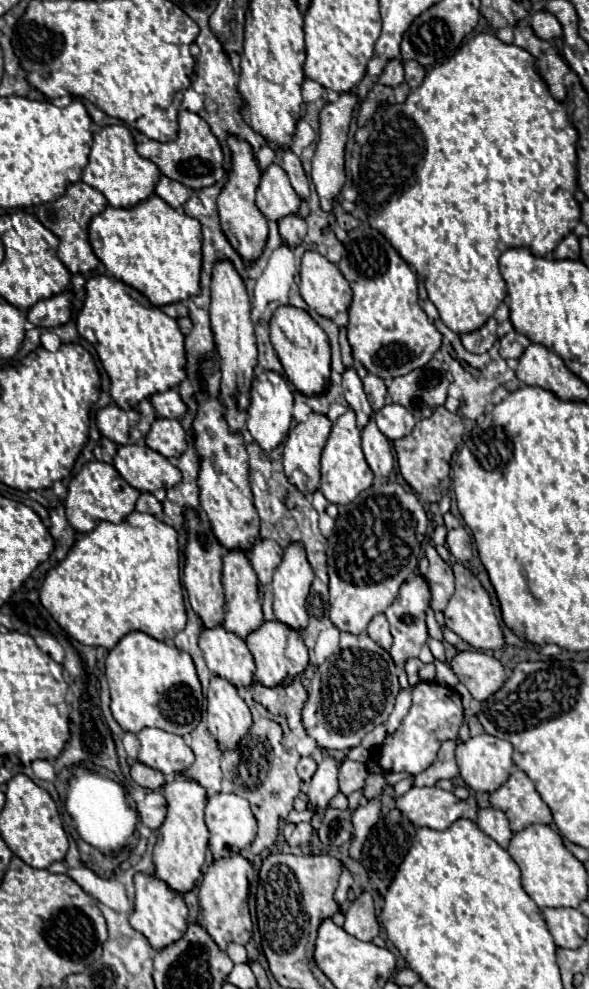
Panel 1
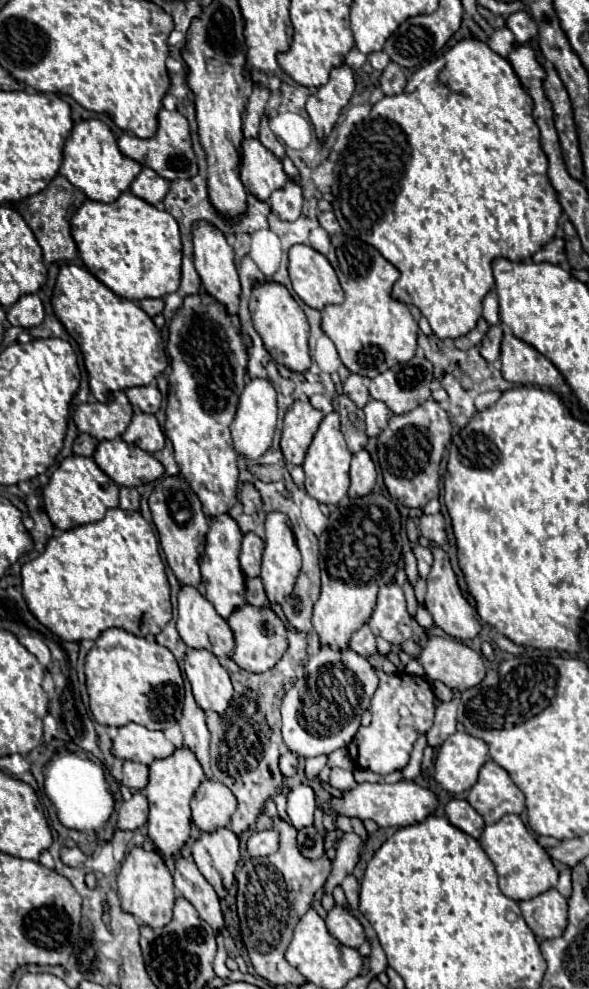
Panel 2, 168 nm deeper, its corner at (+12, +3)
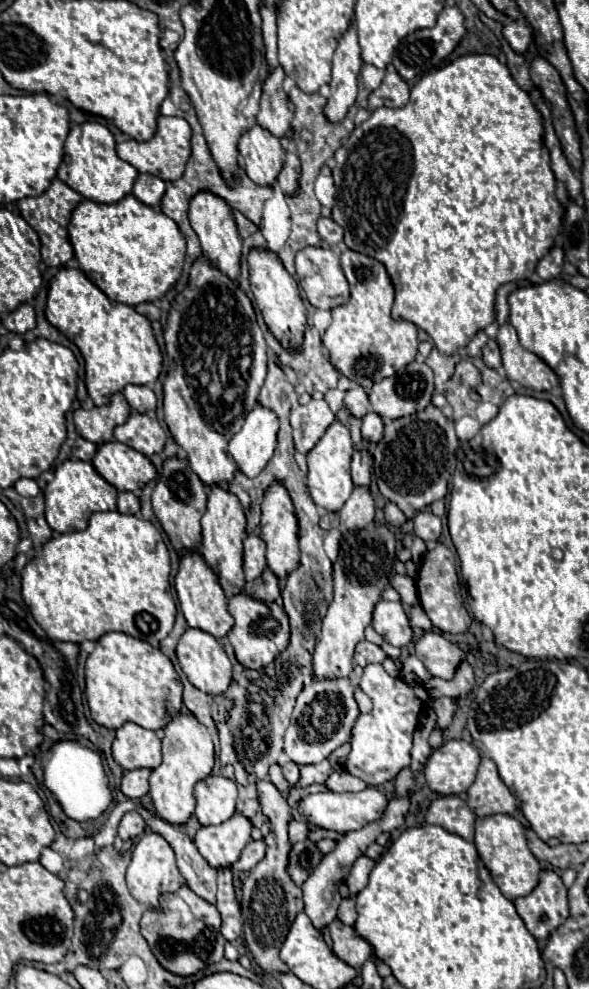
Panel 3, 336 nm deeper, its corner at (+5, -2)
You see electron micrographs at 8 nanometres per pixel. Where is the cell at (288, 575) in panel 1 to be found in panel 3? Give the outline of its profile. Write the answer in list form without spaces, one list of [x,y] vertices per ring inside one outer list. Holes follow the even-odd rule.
[[[273,481],[261,503],[261,539],[267,543],[267,565],[277,577],[287,577],[299,565],[299,539],[297,539],[297,517],[293,501],[281,481]]]

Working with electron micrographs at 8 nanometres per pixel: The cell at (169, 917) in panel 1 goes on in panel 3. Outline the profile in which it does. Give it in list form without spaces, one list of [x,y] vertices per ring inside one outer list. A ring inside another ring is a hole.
[[[147,831],[139,839],[139,843],[133,847],[131,863],[127,867],[127,885],[129,885],[131,895],[151,909],[159,909],[161,893],[173,893],[183,885],[183,877],[179,875],[179,869],[175,863],[175,853],[173,853],[171,845],[159,833]]]

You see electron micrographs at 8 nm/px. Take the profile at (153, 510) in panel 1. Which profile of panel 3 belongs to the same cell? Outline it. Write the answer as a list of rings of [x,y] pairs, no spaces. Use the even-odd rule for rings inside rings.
[[[119,493],[117,497],[117,511],[119,513],[131,513],[137,515],[139,513],[139,499],[133,493]]]

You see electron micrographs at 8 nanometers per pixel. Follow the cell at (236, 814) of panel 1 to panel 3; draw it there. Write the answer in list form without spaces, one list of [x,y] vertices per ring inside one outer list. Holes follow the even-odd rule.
[[[209,775],[201,779],[193,795],[197,799],[195,815],[201,825],[219,825],[235,815],[237,787],[223,775]]]

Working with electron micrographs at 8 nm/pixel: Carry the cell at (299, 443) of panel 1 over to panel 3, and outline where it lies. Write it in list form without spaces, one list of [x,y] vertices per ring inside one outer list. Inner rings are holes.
[[[311,397],[309,403],[295,405],[291,409],[291,427],[293,427],[295,449],[299,453],[307,455],[333,421],[335,421],[335,413],[329,409],[325,399]]]

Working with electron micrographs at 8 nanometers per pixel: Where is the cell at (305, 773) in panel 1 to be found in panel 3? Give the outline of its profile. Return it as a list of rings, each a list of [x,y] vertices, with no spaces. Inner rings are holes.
[[[287,761],[287,763],[283,763],[283,777],[287,779],[287,783],[289,785],[293,785],[293,783],[297,783],[297,779],[299,779],[299,767],[293,763],[293,761]]]

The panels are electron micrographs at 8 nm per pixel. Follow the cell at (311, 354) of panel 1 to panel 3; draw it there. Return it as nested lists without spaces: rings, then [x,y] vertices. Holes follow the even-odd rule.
[[[259,247],[251,249],[247,255],[247,265],[249,265],[251,291],[255,295],[257,307],[261,309],[269,331],[281,341],[283,347],[299,349],[299,345],[303,341],[303,331],[307,325],[307,319],[305,319],[307,311],[299,297],[299,287],[297,287],[295,279],[283,267],[279,255],[273,251],[267,251],[267,249],[259,249]]]

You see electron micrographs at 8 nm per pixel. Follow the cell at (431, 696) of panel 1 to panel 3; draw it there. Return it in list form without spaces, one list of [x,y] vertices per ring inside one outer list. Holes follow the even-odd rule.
[[[365,665],[359,687],[373,701],[373,709],[367,715],[361,713],[351,729],[351,753],[347,755],[345,769],[367,785],[379,787],[395,779],[395,775],[411,763],[409,749],[413,745],[413,731],[419,725],[419,717],[429,697],[421,685],[409,687],[403,679],[387,675],[381,665]]]

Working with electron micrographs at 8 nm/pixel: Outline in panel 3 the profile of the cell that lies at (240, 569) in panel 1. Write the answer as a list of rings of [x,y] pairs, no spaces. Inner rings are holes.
[[[213,485],[209,487],[209,495],[207,495],[207,511],[201,519],[201,543],[199,543],[199,551],[205,557],[205,561],[209,563],[209,567],[217,573],[219,583],[225,591],[227,597],[233,597],[237,593],[243,591],[245,585],[245,577],[243,577],[243,537],[245,537],[245,511],[239,503],[239,499],[219,487]]]

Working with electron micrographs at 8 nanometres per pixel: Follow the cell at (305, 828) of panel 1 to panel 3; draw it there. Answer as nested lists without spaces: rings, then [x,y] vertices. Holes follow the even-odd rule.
[[[249,841],[241,853],[241,857],[231,865],[235,871],[251,871],[265,857],[263,841]]]

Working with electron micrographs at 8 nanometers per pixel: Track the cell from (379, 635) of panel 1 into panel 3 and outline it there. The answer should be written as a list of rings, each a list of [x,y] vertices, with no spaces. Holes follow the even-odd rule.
[[[361,641],[355,647],[355,661],[365,667],[367,663],[383,663],[383,659],[387,659],[387,655],[381,651],[379,645],[373,645],[369,641]]]

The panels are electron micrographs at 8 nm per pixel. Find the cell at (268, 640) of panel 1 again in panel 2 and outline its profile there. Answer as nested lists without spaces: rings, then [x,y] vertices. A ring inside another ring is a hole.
[[[250,604],[238,608],[236,612],[232,612],[232,616],[228,618],[228,626],[234,632],[234,640],[236,640],[236,650],[232,660],[248,672],[260,674],[270,670],[288,650],[288,638],[286,638],[286,628],[280,622],[280,618],[268,608],[254,608]]]

